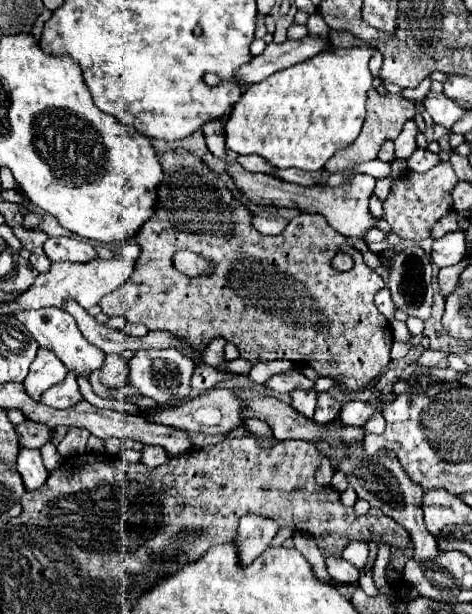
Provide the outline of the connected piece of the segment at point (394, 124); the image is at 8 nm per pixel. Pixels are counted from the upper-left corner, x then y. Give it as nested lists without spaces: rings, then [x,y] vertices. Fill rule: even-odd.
[[[374,88],[368,90],[368,100],[366,100],[366,120],[364,120],[364,128],[360,132],[360,136],[346,148],[342,148],[340,152],[336,152],[332,156],[332,160],[328,160],[328,164],[324,166],[326,172],[330,174],[336,174],[336,172],[342,172],[344,174],[344,182],[350,182],[354,178],[354,172],[352,168],[360,162],[366,162],[366,160],[374,160],[378,156],[378,150],[380,146],[386,142],[386,140],[394,140],[398,138],[400,134],[400,128],[404,126],[406,120],[414,118],[416,110],[414,110],[414,104],[410,100],[406,100],[402,94],[378,94]]]

